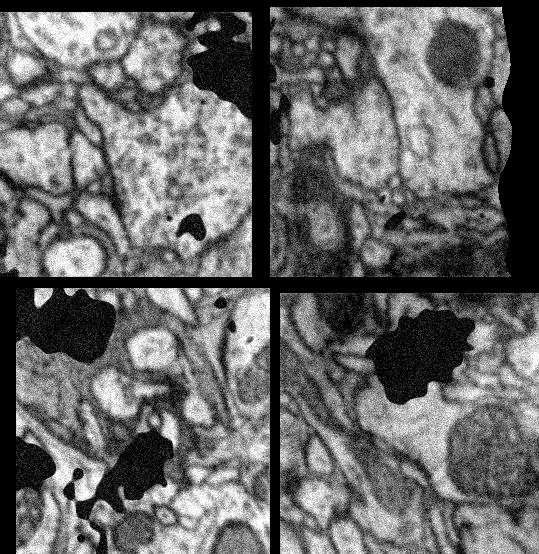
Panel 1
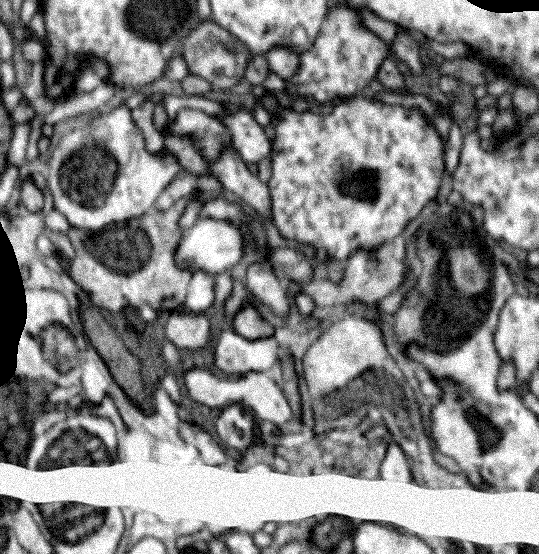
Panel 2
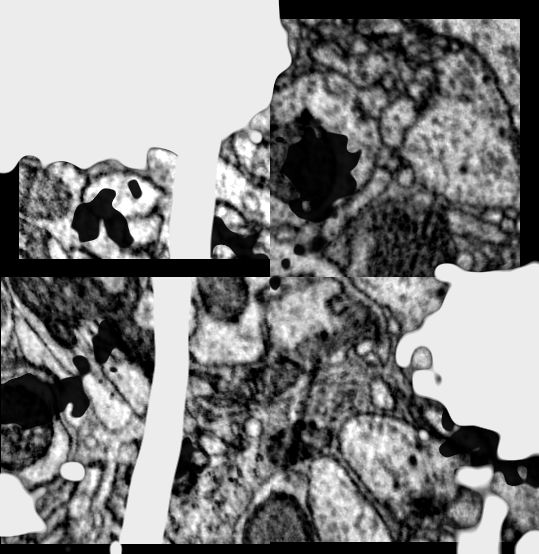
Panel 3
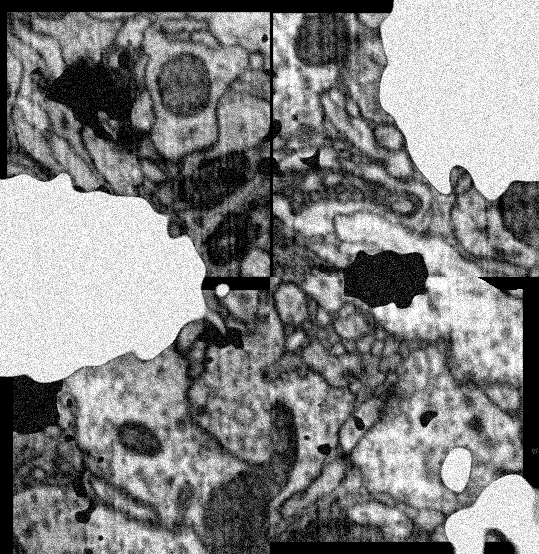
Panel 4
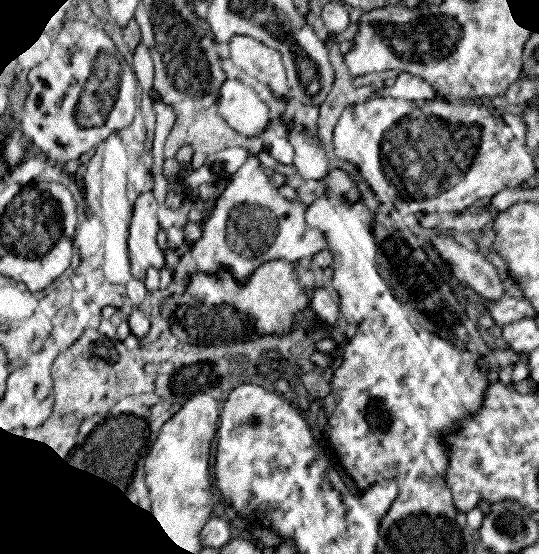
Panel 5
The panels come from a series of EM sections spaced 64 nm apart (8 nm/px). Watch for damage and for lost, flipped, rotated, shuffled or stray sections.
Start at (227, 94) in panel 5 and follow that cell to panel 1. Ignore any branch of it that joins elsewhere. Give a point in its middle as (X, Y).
(72, 263)

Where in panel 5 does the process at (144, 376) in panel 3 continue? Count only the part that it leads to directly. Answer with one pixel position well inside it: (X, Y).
(144, 252)

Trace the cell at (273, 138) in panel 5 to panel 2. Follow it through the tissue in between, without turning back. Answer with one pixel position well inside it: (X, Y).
(259, 278)

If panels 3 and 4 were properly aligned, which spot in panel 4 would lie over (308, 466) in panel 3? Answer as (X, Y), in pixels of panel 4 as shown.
(245, 262)

